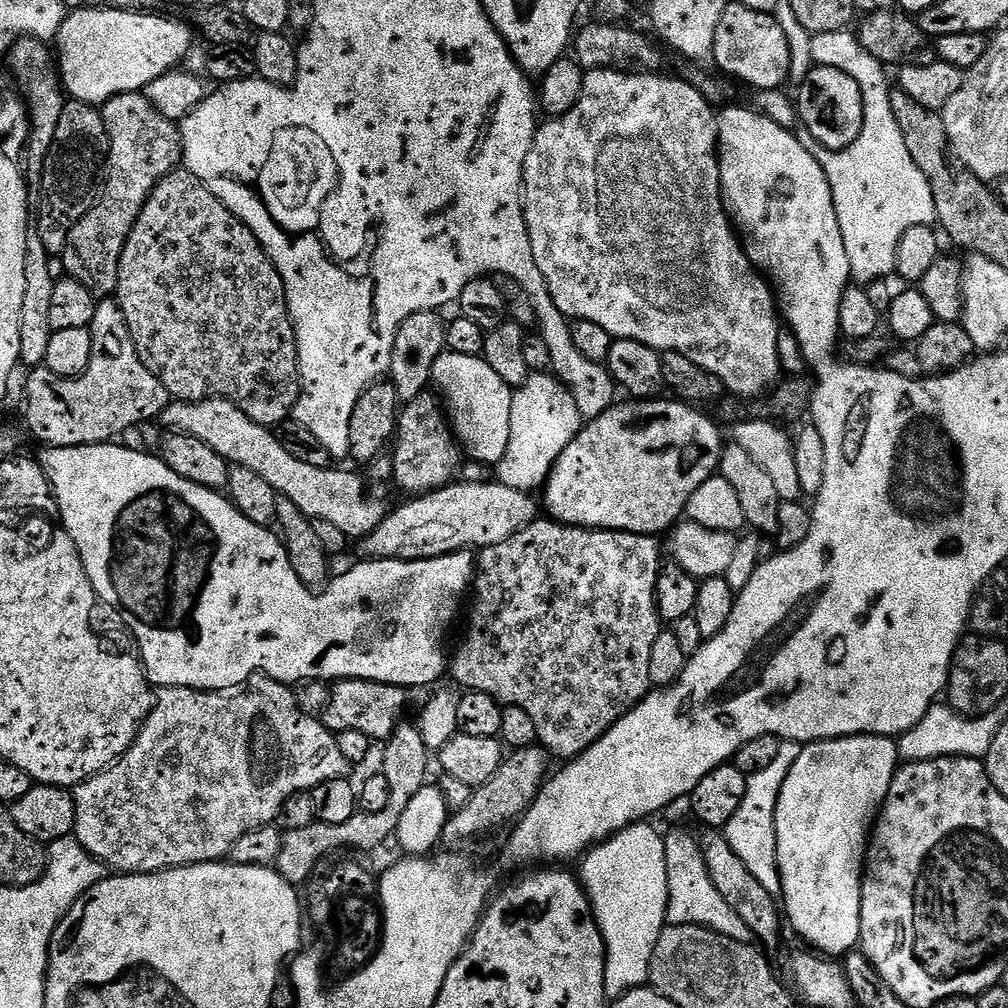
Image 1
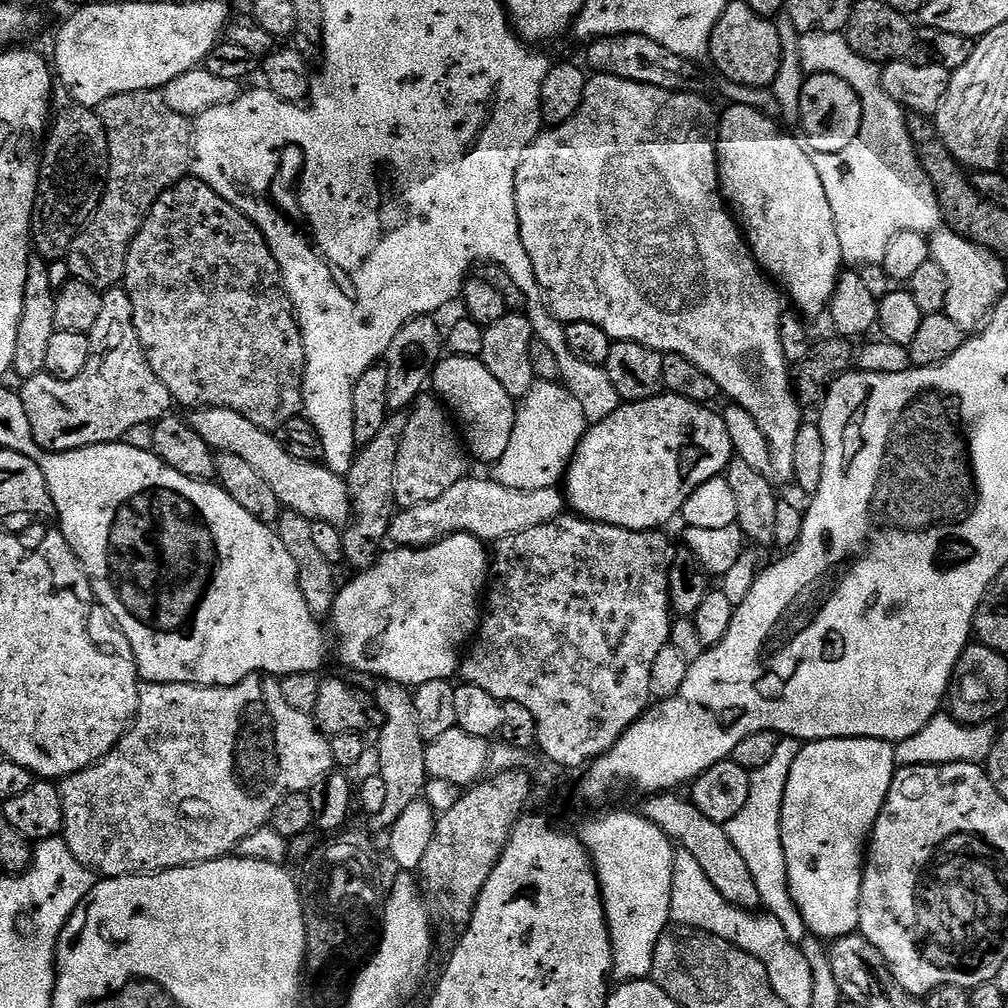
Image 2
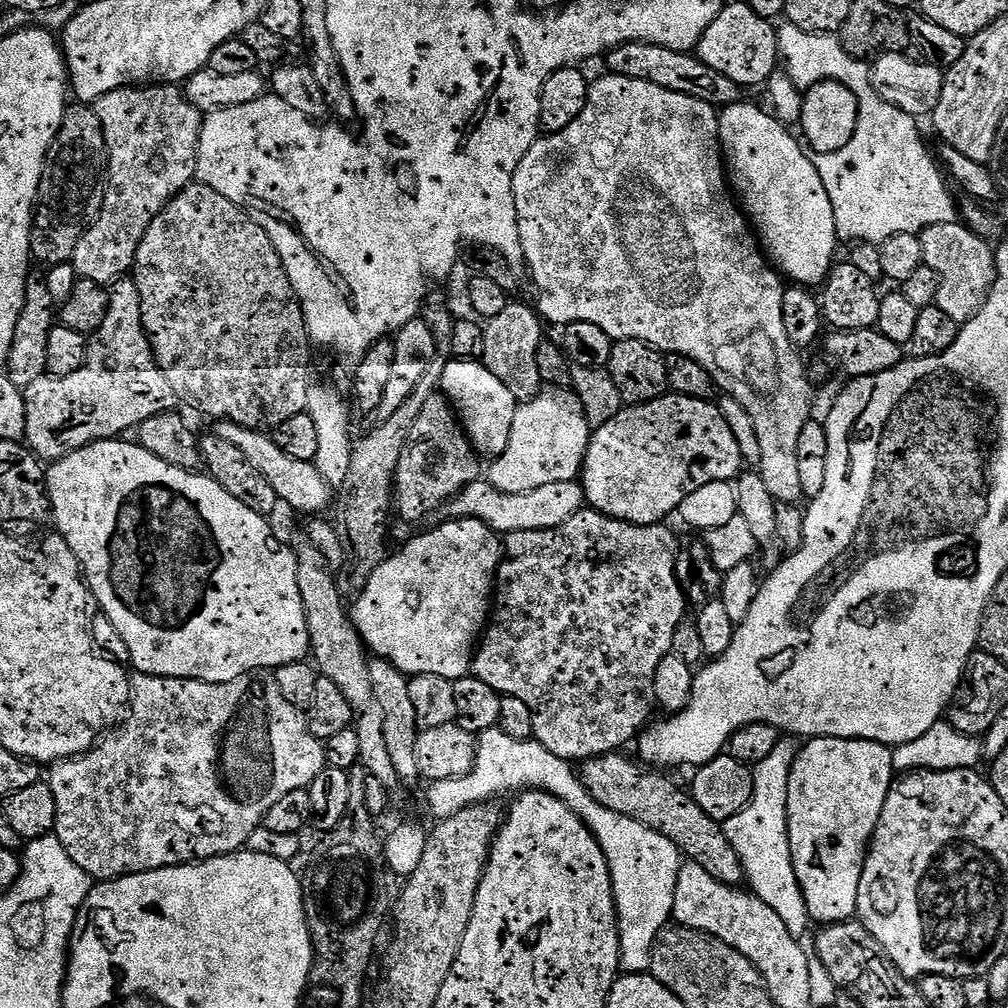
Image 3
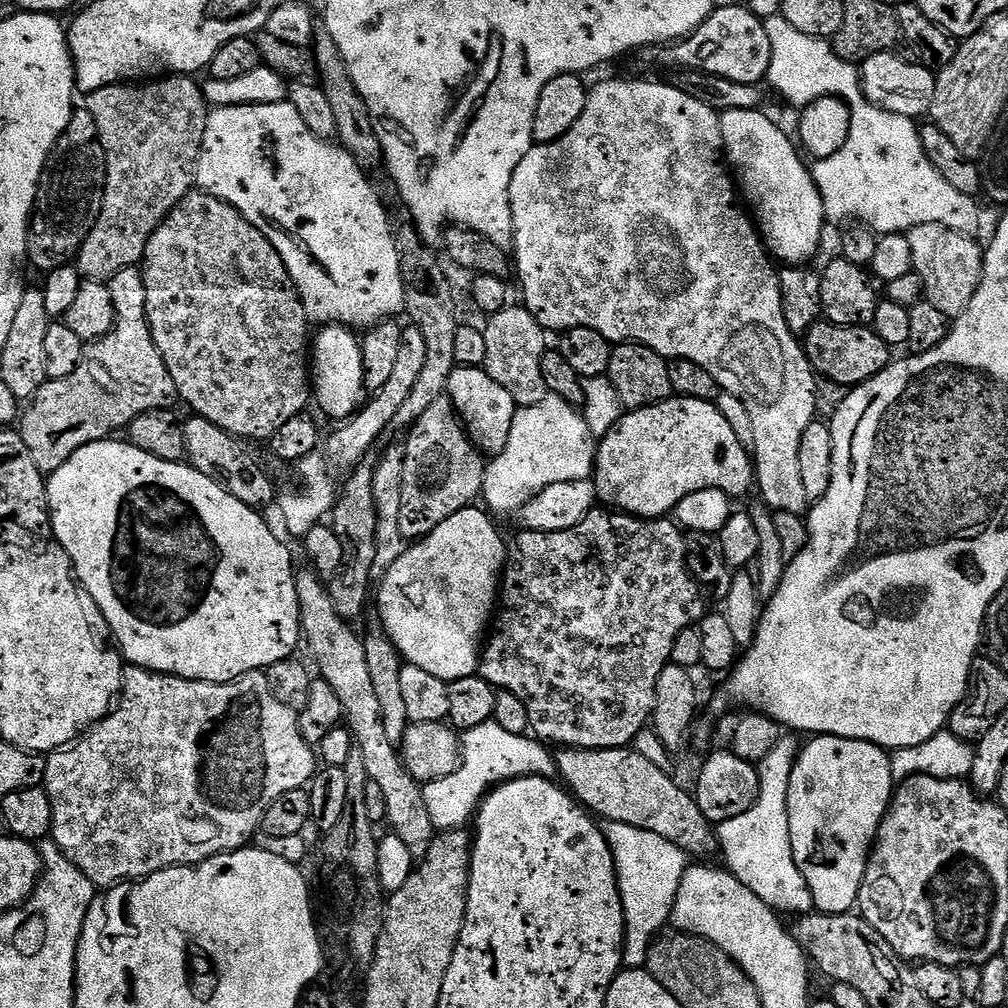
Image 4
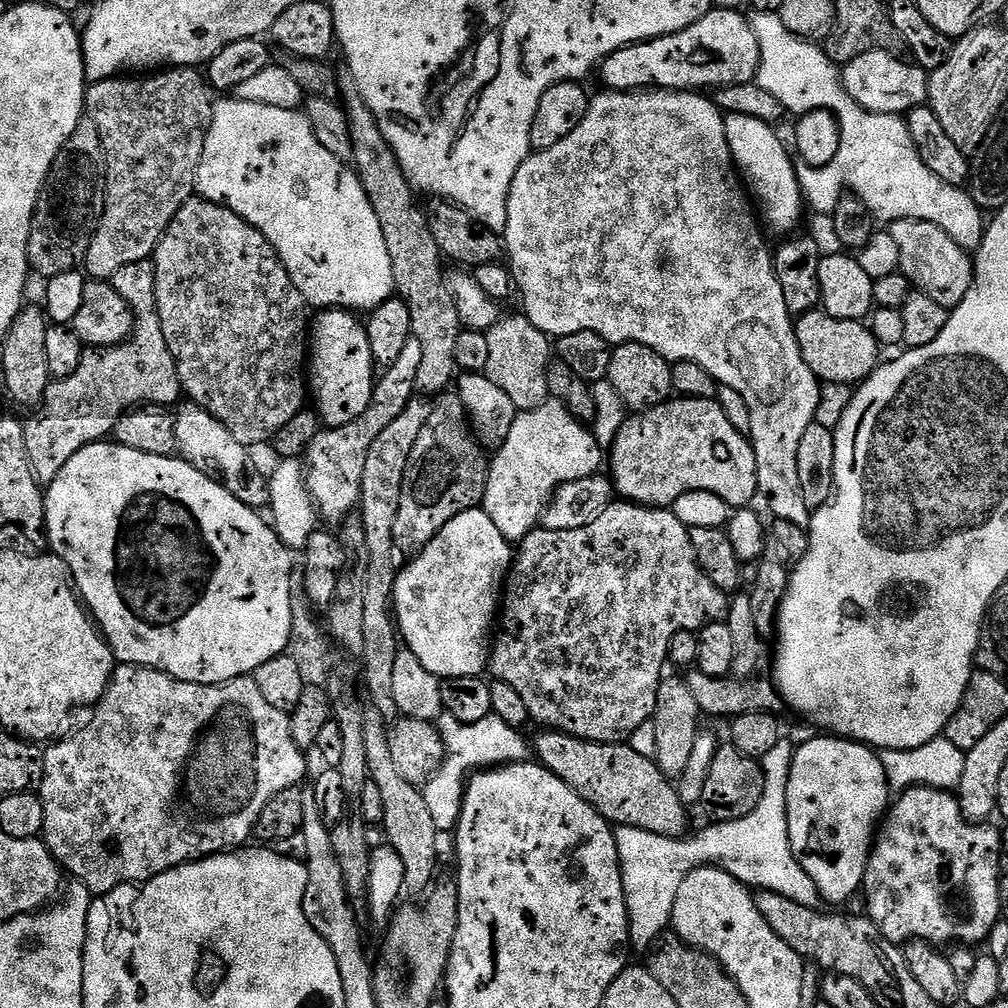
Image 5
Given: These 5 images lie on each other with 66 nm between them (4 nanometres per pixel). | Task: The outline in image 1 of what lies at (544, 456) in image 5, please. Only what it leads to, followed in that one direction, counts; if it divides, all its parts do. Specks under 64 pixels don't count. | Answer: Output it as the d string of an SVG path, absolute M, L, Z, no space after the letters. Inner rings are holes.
M532 374L523 385L512 393L510 406L510 443L506 446L506 454L494 465L494 476L499 483L510 486L519 492L535 493L548 483L548 475L558 462L562 450L574 442L579 434L582 421L578 414L578 406L566 385L560 383L552 374Z

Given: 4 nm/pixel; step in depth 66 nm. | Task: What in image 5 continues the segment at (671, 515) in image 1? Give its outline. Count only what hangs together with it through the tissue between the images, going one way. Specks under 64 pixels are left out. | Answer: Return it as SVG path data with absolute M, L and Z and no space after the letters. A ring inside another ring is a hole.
M672 398L656 408L629 415L612 443L610 455L610 479L615 495L634 504L643 504L645 508L668 508L682 498L682 494L694 490L718 494L733 510L749 507L753 503L751 500L758 496L758 470L751 439L730 426L730 418L726 418L716 400Z

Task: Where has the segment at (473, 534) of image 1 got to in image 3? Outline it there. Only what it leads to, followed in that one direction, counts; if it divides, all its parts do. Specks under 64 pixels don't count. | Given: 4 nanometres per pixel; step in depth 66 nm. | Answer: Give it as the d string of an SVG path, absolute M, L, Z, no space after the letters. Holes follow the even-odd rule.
M481 478L467 485L447 502L449 517L461 520L480 520L497 534L525 532L526 530L550 530L570 522L574 514L585 507L584 486L579 479L570 482L550 482L550 486L538 486L527 494L506 494L500 492L487 479Z

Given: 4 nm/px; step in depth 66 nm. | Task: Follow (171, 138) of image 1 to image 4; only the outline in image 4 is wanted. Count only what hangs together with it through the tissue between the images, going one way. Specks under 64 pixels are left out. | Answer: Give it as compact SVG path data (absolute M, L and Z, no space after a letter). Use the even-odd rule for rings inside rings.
M168 74L163 78L149 79L147 82L111 84L102 90L94 90L93 92L87 93L86 100L88 100L88 104L86 104L86 111L91 114L94 118L94 122L98 126L100 141L108 157L108 173L106 174L106 182L104 183L102 210L98 214L98 218L94 222L94 226L86 238L86 242L80 247L78 265L80 264L81 277L83 277L84 280L111 282L114 278L114 274L118 274L118 270L137 267L137 265L143 261L144 251L150 242L150 238L154 234L154 230L158 230L158 226L172 213L174 206L178 206L178 202L182 202L182 198L186 198L188 193L197 187L196 164L200 161L200 147L204 141L204 135L206 134L206 122L208 121L210 105L204 100L203 87L201 87L199 83L195 84L192 80L195 79L188 74Z

